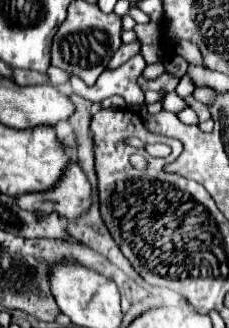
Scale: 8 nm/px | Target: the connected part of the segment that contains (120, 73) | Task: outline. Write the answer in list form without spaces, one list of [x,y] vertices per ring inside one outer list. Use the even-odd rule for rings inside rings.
[[[141,54],[127,60],[123,66],[115,70],[105,70],[95,82],[95,86],[87,87],[83,81],[76,76],[71,76],[69,83],[74,93],[91,102],[101,102],[103,98],[109,98],[119,94],[125,98],[127,104],[144,104],[145,94],[137,86],[137,76],[147,66],[145,58]]]

